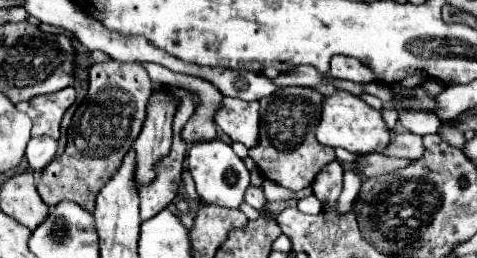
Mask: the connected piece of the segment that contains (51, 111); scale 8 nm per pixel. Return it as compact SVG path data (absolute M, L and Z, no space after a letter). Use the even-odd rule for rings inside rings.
M63 88L53 94L35 96L29 102L19 102L17 110L25 112L33 120L31 136L49 136L59 138L59 124L65 110L75 100L75 88Z

